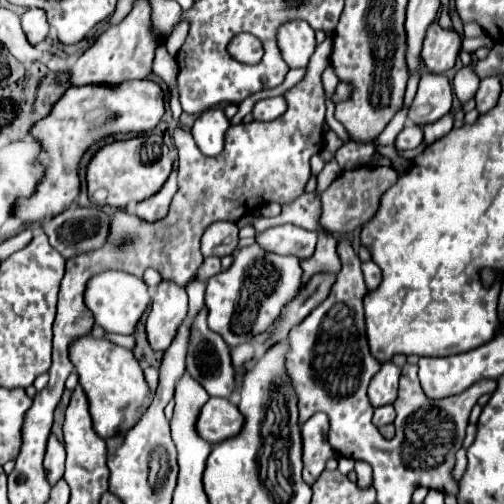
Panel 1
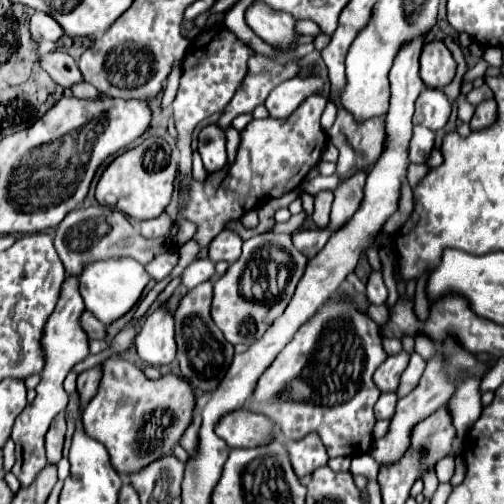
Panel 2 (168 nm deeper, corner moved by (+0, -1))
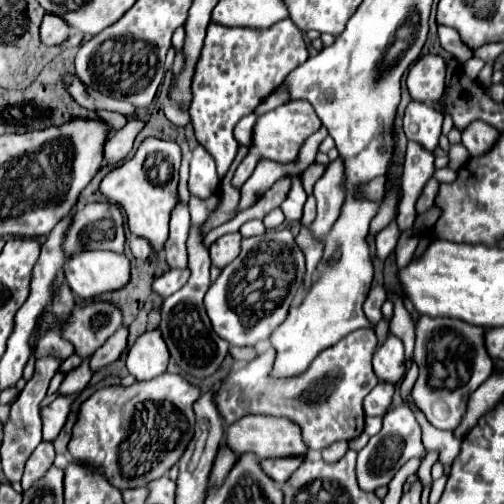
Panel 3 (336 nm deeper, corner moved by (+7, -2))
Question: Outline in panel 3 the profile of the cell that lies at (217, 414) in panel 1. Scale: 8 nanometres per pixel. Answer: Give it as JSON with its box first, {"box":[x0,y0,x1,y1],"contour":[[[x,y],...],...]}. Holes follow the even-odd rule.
{"box":[226,416,308,458],"contour":[[[244,416],[226,428],[226,446],[232,452],[254,452],[258,458],[276,458],[276,456],[306,456],[308,448],[302,442],[300,428],[286,420],[274,416]]]}

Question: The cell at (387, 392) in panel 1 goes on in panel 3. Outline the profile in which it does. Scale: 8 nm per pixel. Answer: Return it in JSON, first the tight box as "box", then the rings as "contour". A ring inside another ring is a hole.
{"box":[372,334,406,384],"contour":[[[390,334],[386,338],[386,342],[380,346],[380,350],[374,354],[372,366],[374,366],[374,372],[380,382],[396,384],[406,372],[402,340],[396,338],[394,334]]]}

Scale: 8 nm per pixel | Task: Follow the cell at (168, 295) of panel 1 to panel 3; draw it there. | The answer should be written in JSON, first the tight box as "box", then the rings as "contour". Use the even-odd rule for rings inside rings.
{"box":[126,330,170,380],"contour":[[[146,330],[132,344],[126,358],[126,368],[136,376],[136,380],[150,380],[166,372],[168,358],[170,354],[160,330]]]}

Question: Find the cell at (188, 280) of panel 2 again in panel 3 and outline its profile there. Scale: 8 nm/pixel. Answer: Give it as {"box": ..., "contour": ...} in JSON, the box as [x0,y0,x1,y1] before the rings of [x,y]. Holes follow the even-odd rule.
{"box":[154,268,190,298],"contour":[[[172,268],[154,280],[154,292],[160,294],[162,298],[168,298],[188,282],[188,276],[190,268]]]}

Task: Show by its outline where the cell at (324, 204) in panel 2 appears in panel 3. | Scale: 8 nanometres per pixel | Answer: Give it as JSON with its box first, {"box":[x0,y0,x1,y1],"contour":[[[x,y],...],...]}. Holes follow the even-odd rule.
{"box":[302,196,316,224],"contour":[[[308,196],[306,206],[304,206],[304,216],[302,216],[302,224],[312,224],[312,220],[316,218],[316,198]]]}

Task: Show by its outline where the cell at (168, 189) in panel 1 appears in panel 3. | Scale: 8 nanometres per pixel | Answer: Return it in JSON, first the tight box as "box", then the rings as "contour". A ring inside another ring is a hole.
{"box":[130,238,150,260],"contour":[[[132,238],[130,240],[130,248],[132,248],[132,252],[134,252],[134,256],[138,260],[148,258],[148,254],[150,254],[150,244],[144,238]]]}

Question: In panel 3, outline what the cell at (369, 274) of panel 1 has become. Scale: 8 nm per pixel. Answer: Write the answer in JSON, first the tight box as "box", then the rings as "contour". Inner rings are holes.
{"box":[364,286,386,324],"contour":[[[374,286],[374,288],[370,288],[368,298],[366,298],[366,302],[364,302],[364,314],[366,314],[366,318],[368,318],[372,324],[376,324],[376,322],[382,318],[380,308],[382,308],[384,300],[386,300],[386,290],[384,290],[384,286]]]}

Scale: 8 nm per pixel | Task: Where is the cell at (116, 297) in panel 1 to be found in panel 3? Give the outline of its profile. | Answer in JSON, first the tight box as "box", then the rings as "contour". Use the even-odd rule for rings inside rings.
{"box":[66,250,132,300],"contour":[[[94,250],[76,254],[66,266],[66,284],[82,300],[116,292],[130,282],[132,264],[124,254]]]}

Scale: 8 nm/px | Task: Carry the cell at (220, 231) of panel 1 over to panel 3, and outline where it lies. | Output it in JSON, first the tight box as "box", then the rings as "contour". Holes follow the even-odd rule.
{"box":[210,232,242,268],"contour":[[[236,232],[236,234],[224,234],[224,236],[220,236],[220,238],[210,246],[212,264],[218,266],[218,268],[228,266],[228,264],[240,254],[240,240],[242,240],[242,236],[240,236],[238,232]]]}

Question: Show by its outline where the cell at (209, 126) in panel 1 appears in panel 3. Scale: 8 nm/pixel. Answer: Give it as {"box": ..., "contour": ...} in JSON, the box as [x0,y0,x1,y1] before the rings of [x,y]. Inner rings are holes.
{"box":[190,144,220,198],"contour":[[[198,144],[190,160],[190,192],[200,198],[208,198],[212,192],[216,192],[218,182],[220,178],[216,176],[216,164],[212,164],[212,156],[208,156],[208,152],[204,152],[204,148]]]}

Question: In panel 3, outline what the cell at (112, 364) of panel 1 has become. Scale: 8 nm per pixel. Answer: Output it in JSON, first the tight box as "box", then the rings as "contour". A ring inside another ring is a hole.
{"box":[68,374,200,490],"contour":[[[160,374],[152,380],[134,382],[132,386],[104,386],[96,390],[86,402],[82,402],[78,420],[72,430],[68,450],[76,462],[90,466],[102,466],[108,482],[118,490],[146,486],[148,482],[166,476],[170,466],[178,462],[194,434],[194,410],[192,404],[200,398],[200,390],[192,386],[180,374]]]}

